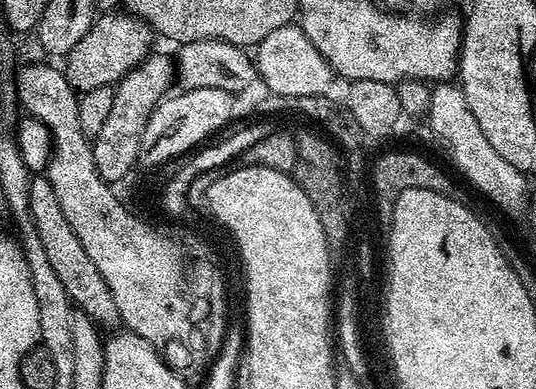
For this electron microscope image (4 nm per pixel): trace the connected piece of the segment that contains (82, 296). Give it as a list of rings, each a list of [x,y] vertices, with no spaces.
[[[36,175],[31,180],[30,215],[34,215],[34,227],[38,229],[38,239],[42,239],[42,247],[50,258],[50,267],[54,267],[54,275],[58,275],[62,287],[66,287],[66,295],[70,295],[73,306],[79,312],[86,314],[97,326],[105,330],[108,328],[108,331],[115,330],[121,320],[118,303],[114,303],[114,295],[110,295],[106,279],[98,275],[98,267],[94,267],[90,255],[82,251],[82,243],[78,243],[78,235],[74,235],[74,227],[66,223],[66,215],[62,215],[62,207],[58,204],[58,195],[54,195],[54,187],[50,187],[47,176]]]

